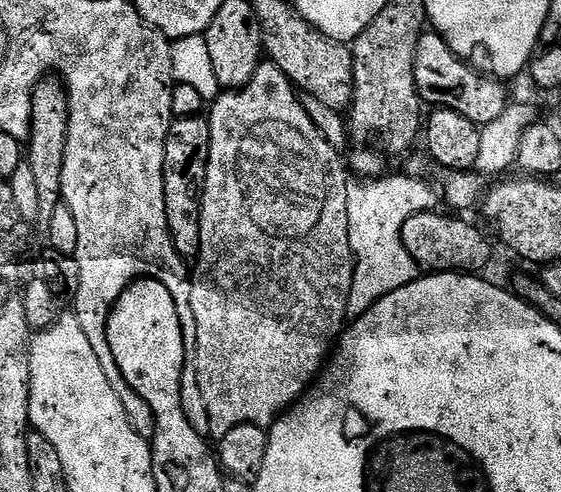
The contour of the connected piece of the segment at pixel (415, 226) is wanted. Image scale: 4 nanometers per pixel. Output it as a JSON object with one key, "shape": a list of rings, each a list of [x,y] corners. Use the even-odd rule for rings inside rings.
{"shape":[[[439,210],[435,211],[419,211],[414,217],[410,217],[410,221],[406,221],[406,225],[402,225],[402,245],[406,245],[406,253],[410,253],[410,257],[415,261],[417,268],[424,273],[480,273],[483,272],[483,267],[492,259],[492,247],[488,244],[488,239],[475,227],[472,223],[467,223],[467,218],[457,217],[455,214],[447,213],[448,215],[440,215]]]}

